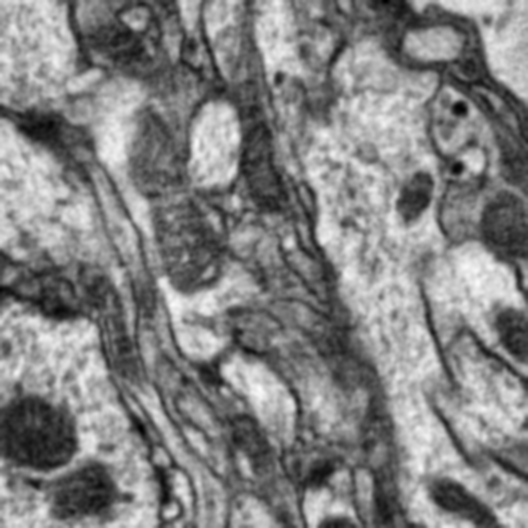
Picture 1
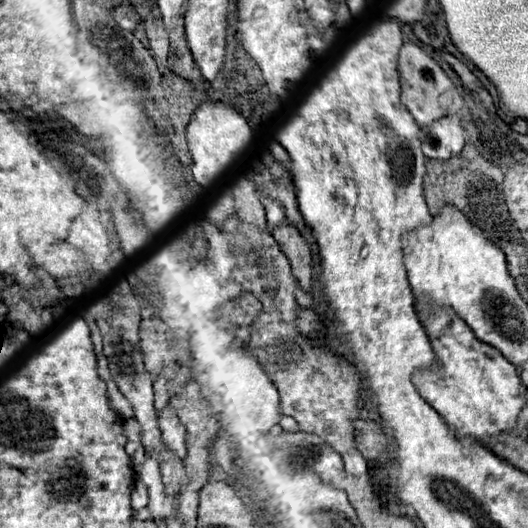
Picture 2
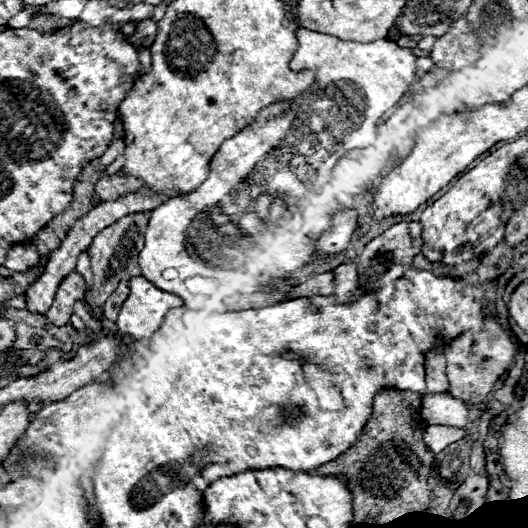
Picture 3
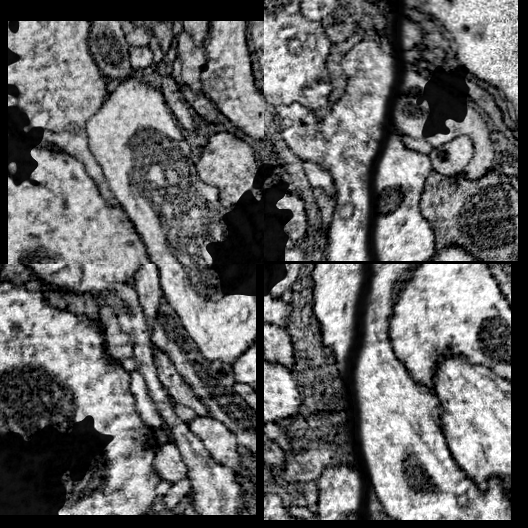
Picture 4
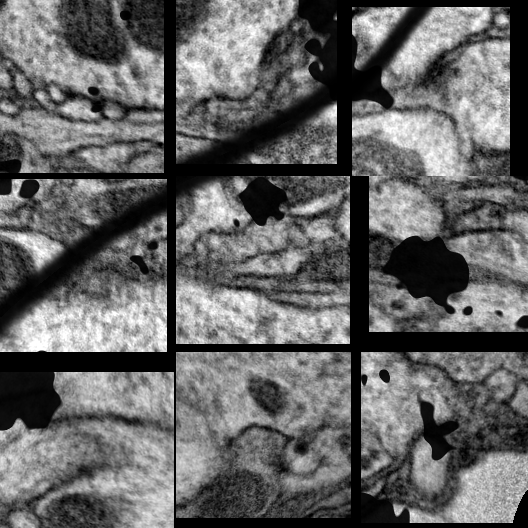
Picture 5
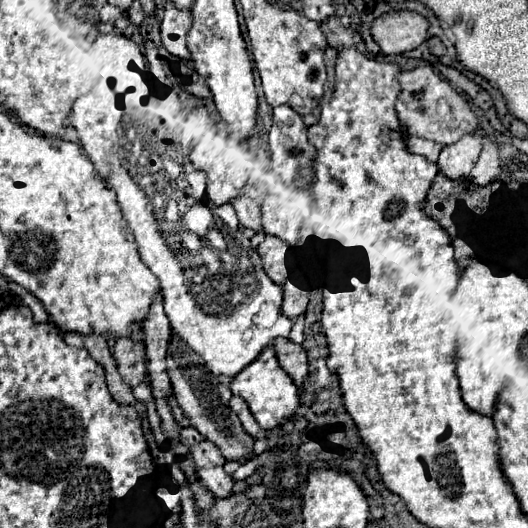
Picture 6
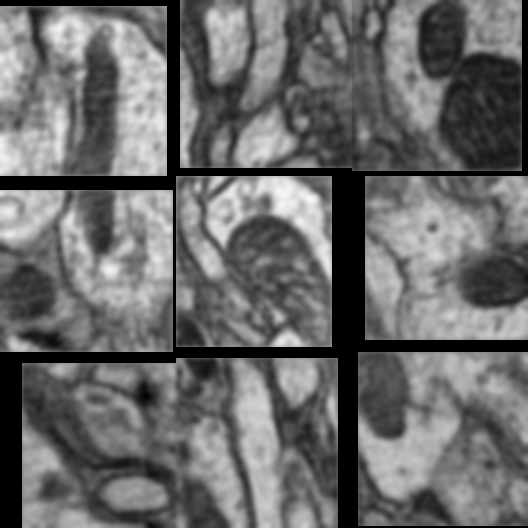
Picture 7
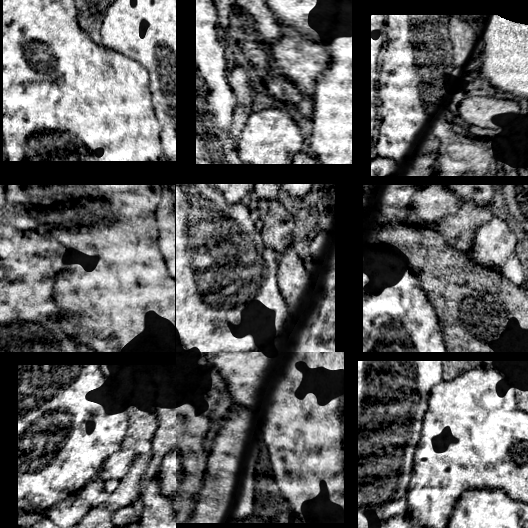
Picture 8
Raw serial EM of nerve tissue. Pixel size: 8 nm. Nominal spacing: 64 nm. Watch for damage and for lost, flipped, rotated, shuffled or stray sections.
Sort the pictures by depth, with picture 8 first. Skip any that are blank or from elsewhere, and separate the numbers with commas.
8, 7, 3, 6, 4, 5, 1, 2

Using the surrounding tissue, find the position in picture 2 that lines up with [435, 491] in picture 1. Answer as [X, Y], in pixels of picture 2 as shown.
[429, 483]

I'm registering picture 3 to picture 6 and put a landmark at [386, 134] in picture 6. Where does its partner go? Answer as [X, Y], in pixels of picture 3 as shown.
[437, 336]

